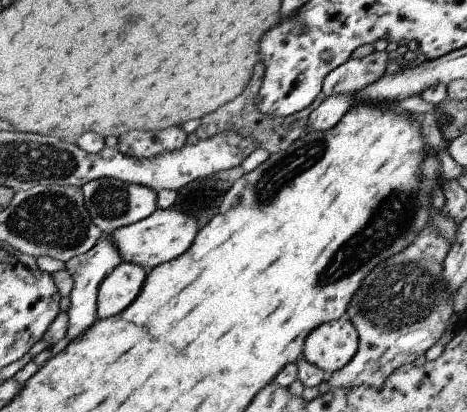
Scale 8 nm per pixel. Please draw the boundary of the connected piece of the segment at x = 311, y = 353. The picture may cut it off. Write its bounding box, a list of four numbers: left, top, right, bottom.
[301,317,357,374]

